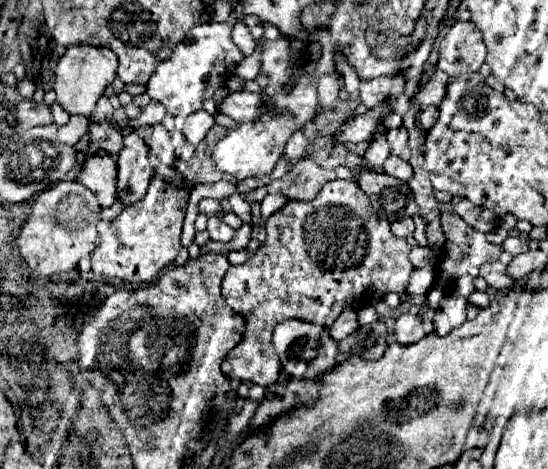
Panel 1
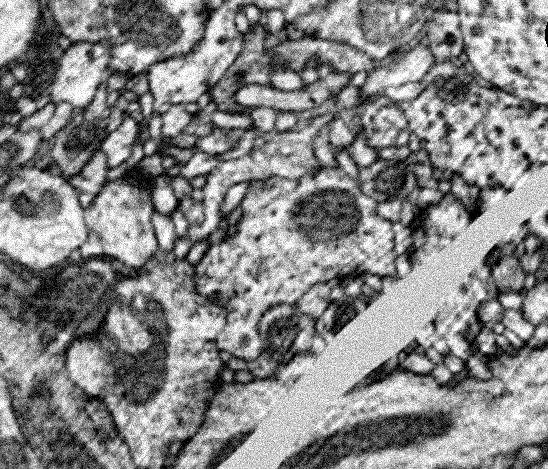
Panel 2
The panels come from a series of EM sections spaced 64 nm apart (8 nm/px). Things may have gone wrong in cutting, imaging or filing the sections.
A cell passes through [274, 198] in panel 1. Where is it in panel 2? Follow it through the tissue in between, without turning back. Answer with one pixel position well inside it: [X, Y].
[234, 198]

